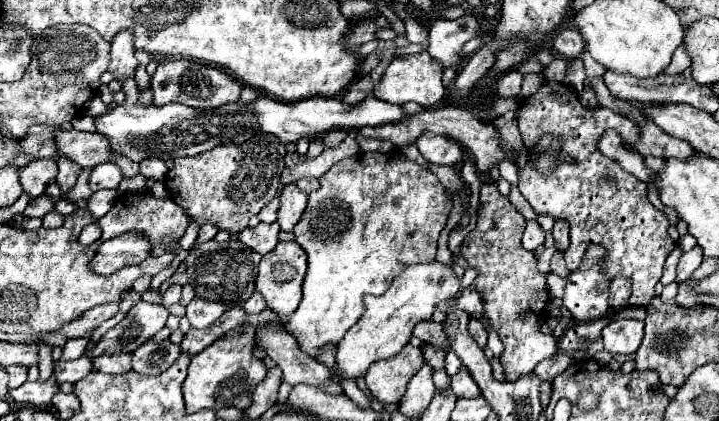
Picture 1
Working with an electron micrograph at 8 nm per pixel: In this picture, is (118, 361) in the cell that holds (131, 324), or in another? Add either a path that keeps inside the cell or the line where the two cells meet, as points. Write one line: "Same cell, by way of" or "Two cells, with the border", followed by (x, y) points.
Two cells, with the border (92, 359), (95, 359), (97, 356), (100, 356), (100, 353), (113, 353), (118, 351), (132, 353)

